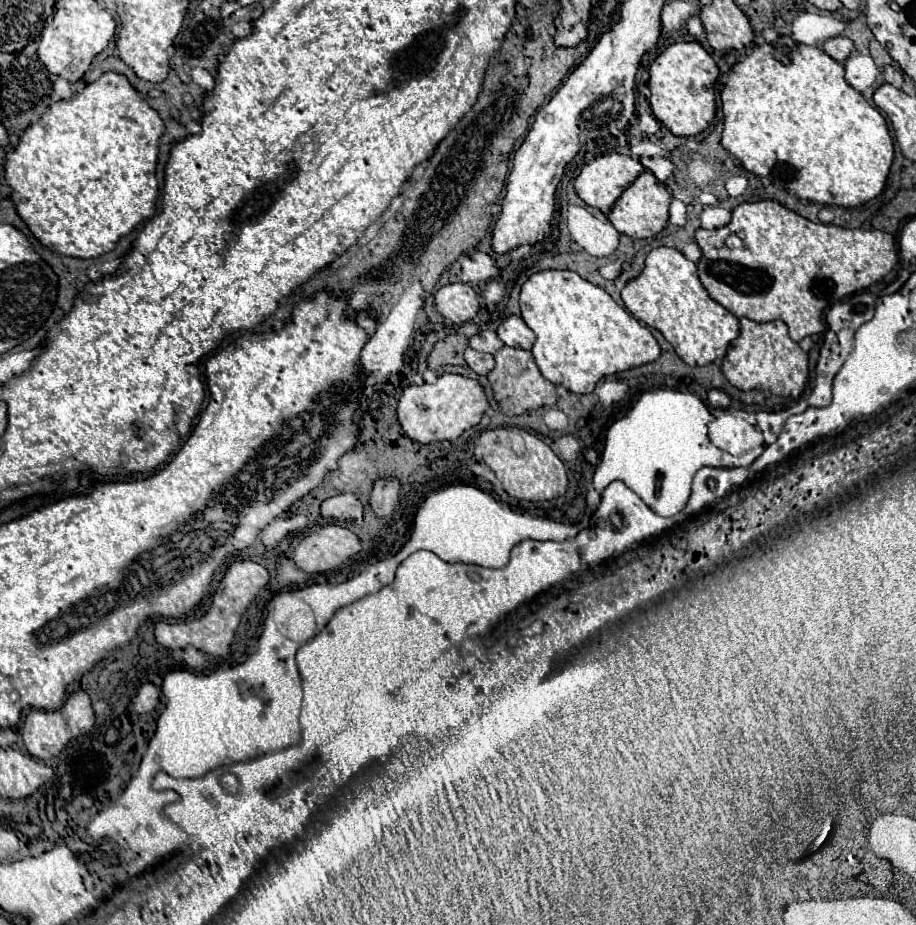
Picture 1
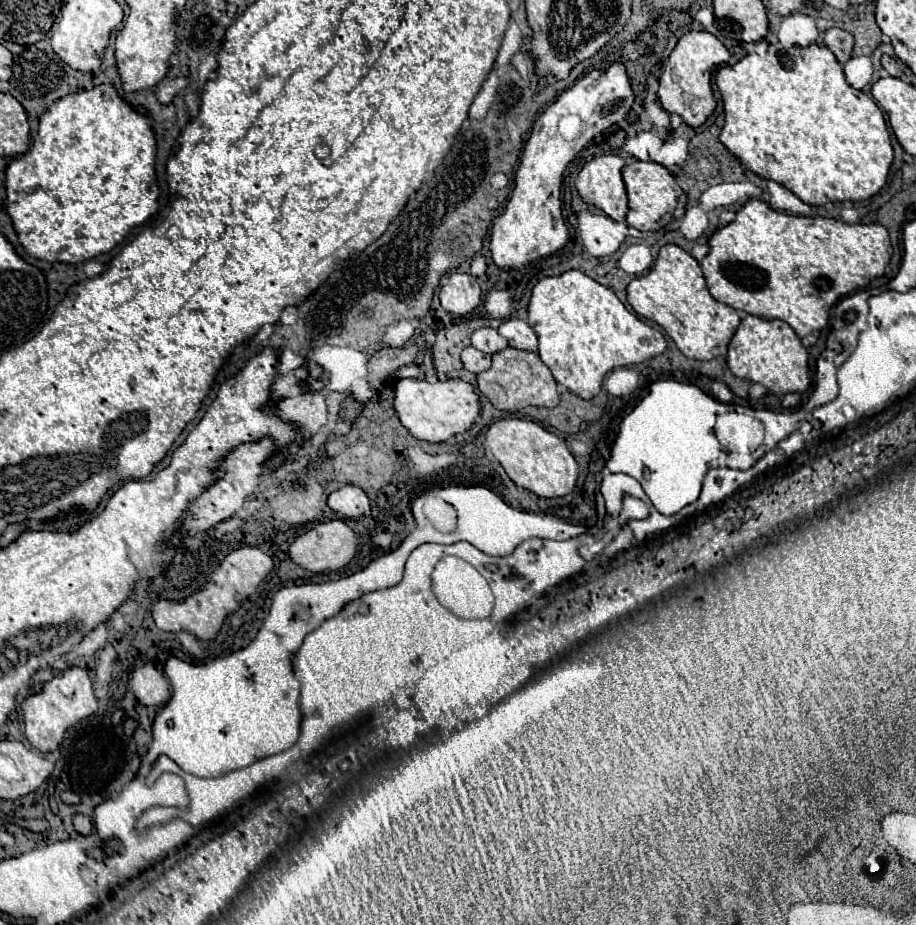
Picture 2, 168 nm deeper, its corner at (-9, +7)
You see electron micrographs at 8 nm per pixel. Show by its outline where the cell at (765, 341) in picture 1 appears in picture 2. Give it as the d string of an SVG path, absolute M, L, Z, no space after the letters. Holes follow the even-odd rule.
M744 315L728 347L728 367L736 377L760 383L774 393L804 393L810 387L808 349L794 329L780 319Z

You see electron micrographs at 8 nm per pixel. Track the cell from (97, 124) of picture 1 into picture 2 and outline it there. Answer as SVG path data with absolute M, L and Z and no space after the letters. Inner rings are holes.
M102 83L96 85L94 89L86 91L76 91L70 93L62 99L58 99L42 117L40 117L40 125L38 125L38 133L36 139L32 141L32 147L22 153L20 157L16 157L8 169L6 169L6 209L8 215L18 231L18 239L22 243L22 247L44 261L64 261L64 263L80 263L80 261L88 261L94 259L102 253L108 253L110 249L114 249L124 237L126 233L144 223L150 215L154 215L158 211L158 197L160 197L160 185L156 179L156 135L154 135L154 119L150 117L150 113L146 109L136 109L132 107L114 87L114 83Z

